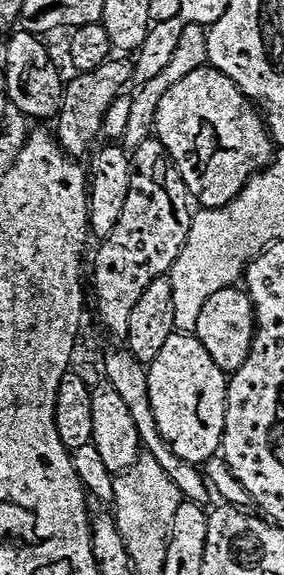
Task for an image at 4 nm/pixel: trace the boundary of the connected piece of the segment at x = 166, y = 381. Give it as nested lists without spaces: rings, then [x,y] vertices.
[[[175,331],[159,347],[159,355],[147,367],[147,391],[155,423],[159,423],[159,435],[167,439],[179,459],[200,466],[220,450],[226,384],[227,374],[207,355],[207,347],[193,333]]]

